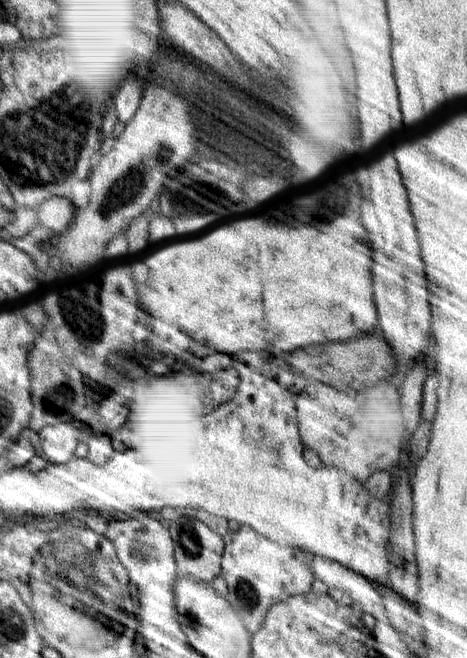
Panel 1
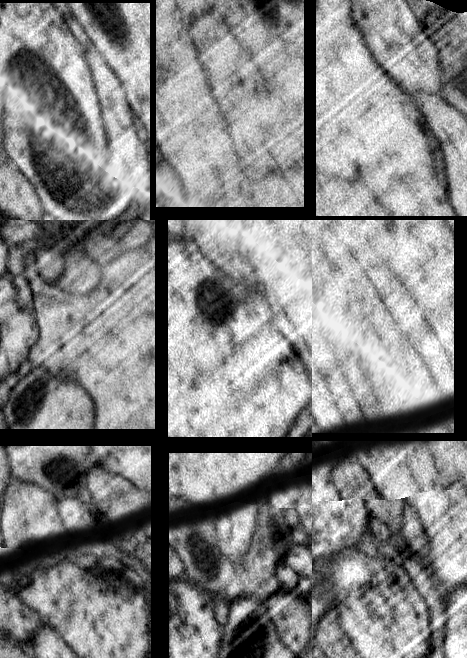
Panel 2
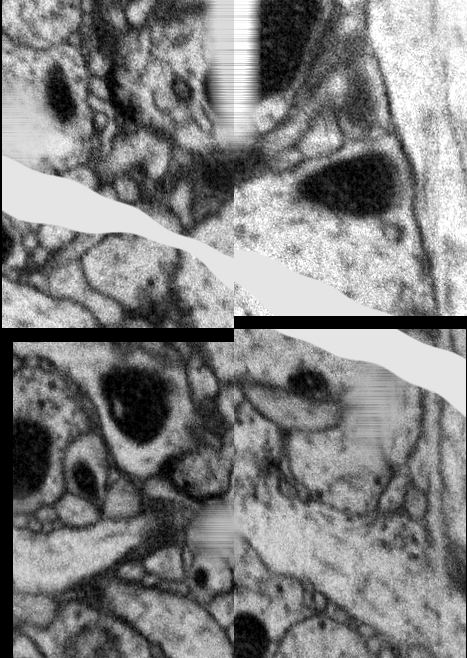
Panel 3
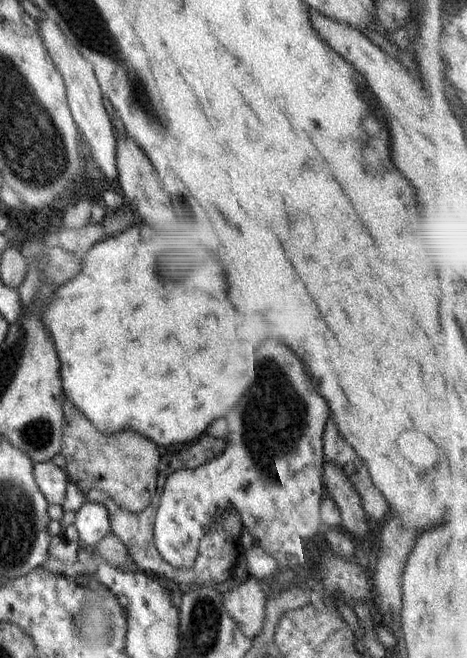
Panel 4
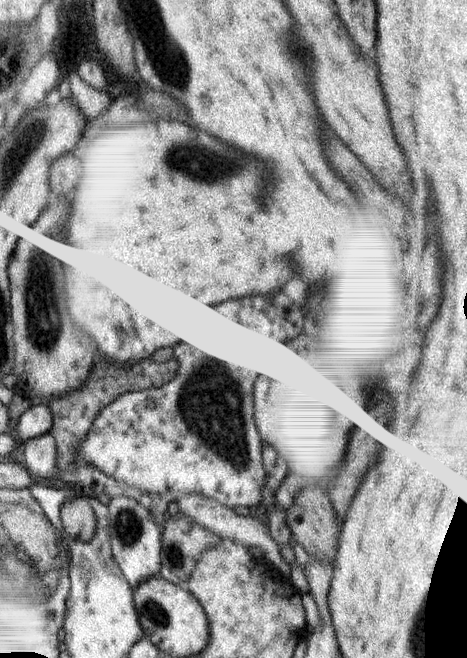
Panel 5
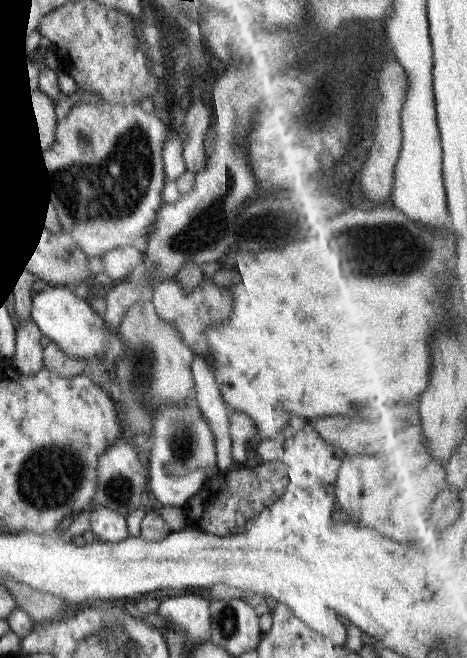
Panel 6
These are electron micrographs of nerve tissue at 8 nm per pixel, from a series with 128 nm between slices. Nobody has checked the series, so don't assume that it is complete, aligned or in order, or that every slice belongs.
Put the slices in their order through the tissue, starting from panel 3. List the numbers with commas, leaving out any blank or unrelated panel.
3, 6, 1, 5, 4, 2

